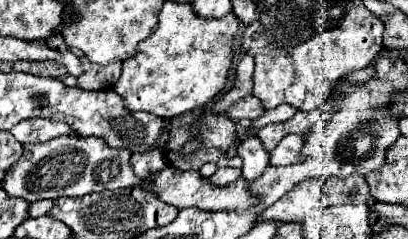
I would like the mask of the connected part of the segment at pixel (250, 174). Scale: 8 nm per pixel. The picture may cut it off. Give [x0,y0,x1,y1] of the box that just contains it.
[239,137,269,179]

